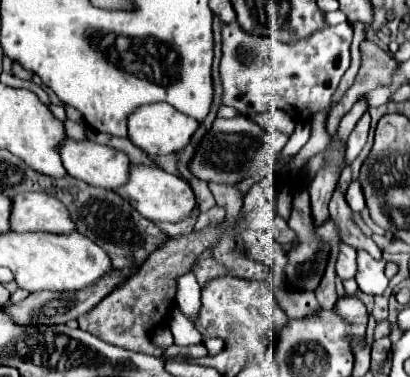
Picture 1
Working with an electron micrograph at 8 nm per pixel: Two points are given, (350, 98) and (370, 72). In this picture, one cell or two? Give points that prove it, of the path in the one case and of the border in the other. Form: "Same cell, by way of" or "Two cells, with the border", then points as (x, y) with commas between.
Same cell, by way of (362, 87)

